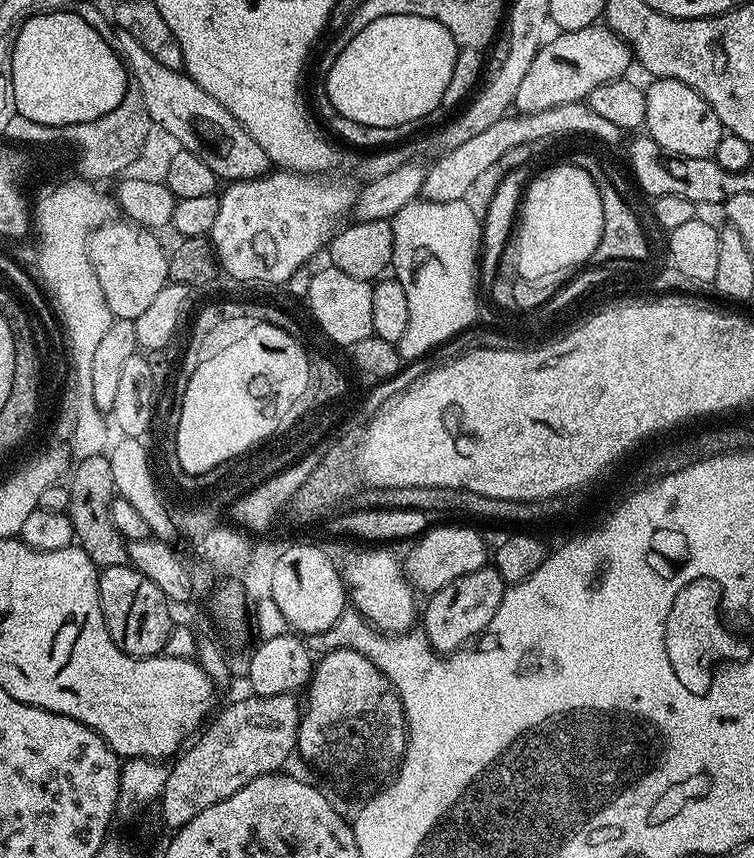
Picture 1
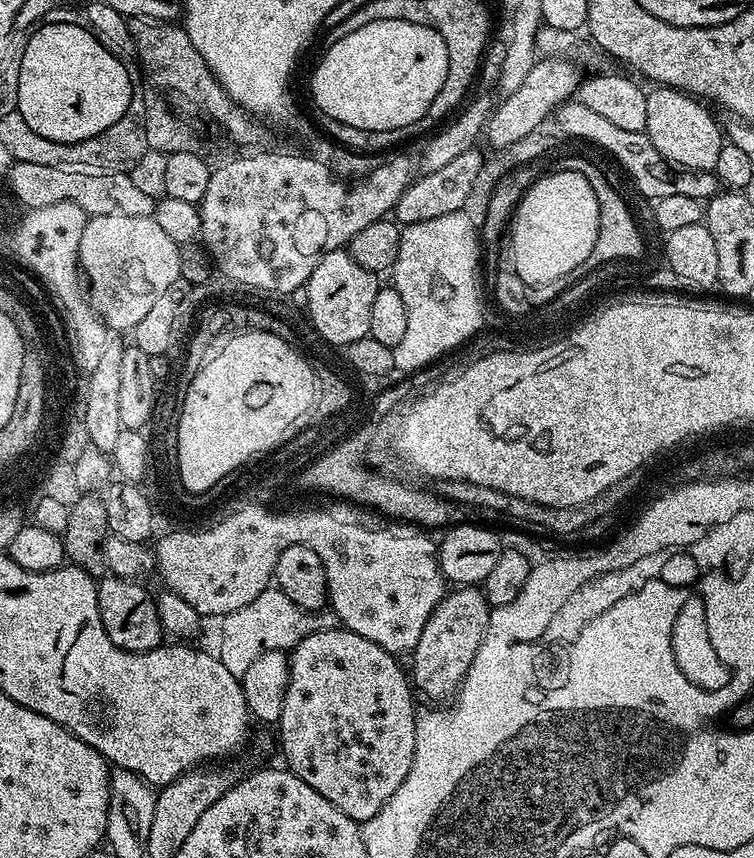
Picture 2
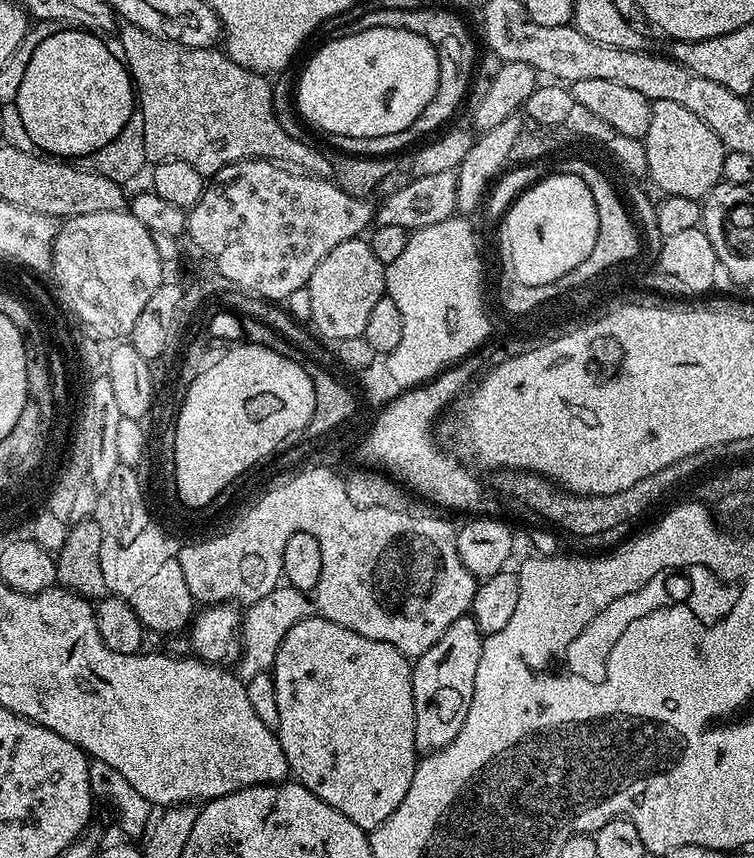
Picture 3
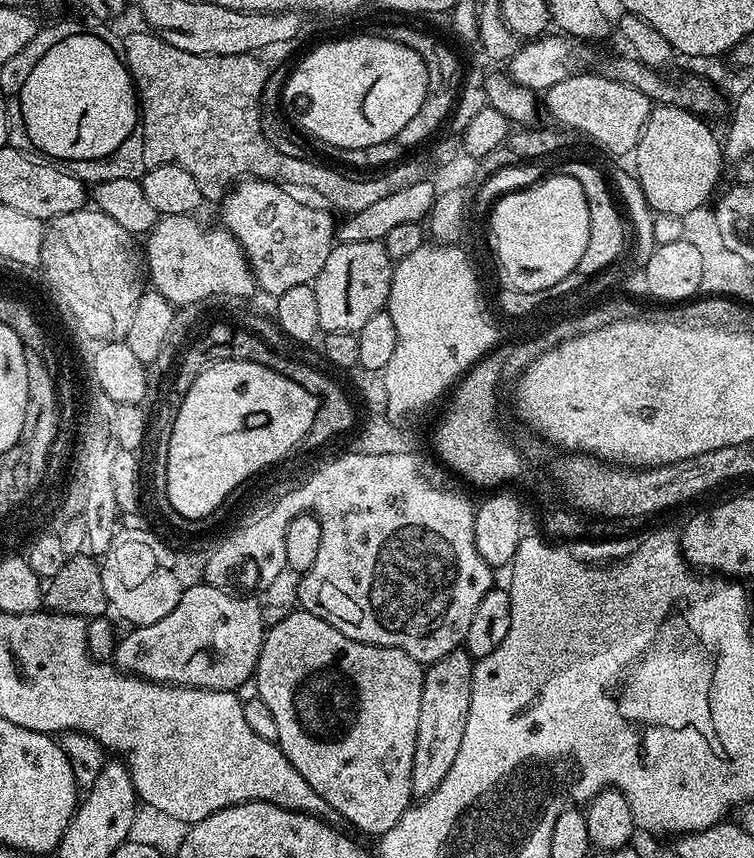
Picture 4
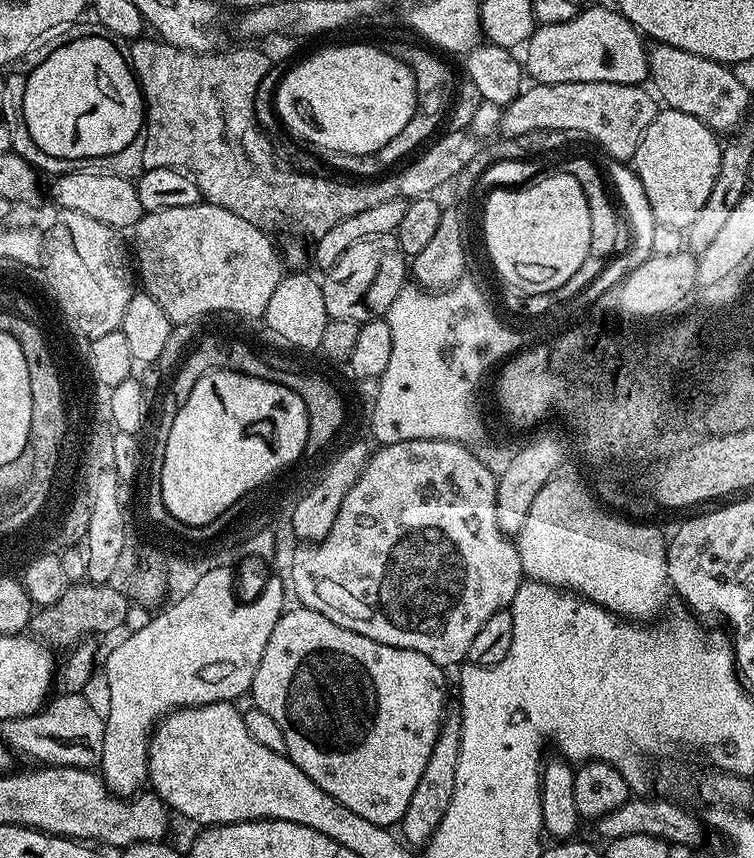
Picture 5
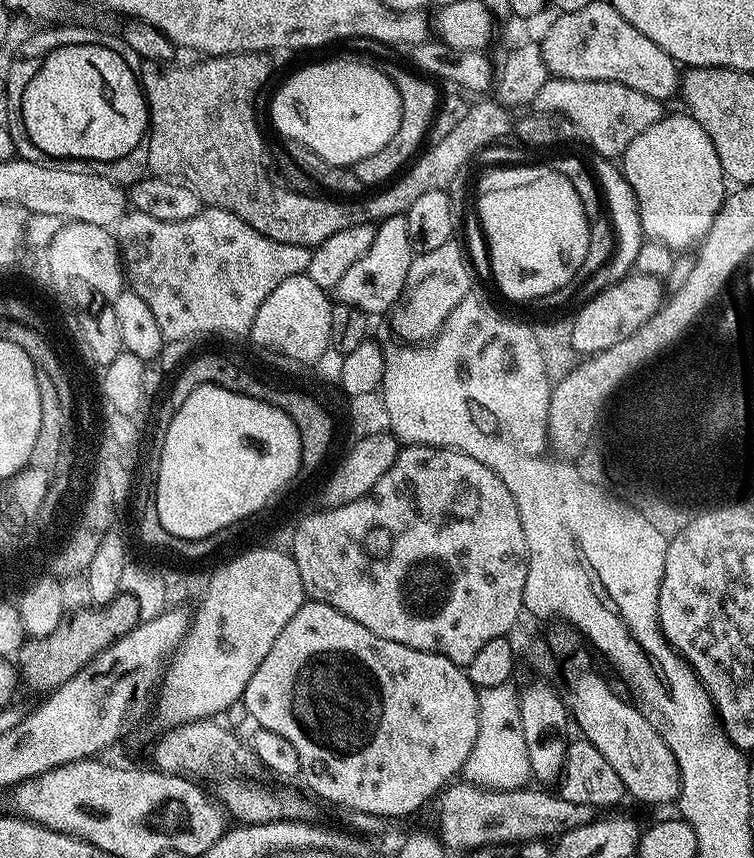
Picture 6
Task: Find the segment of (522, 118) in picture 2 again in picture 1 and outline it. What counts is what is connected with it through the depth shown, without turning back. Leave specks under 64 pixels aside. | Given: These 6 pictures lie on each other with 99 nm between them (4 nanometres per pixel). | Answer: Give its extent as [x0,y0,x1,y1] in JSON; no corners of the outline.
[514,22,634,113]

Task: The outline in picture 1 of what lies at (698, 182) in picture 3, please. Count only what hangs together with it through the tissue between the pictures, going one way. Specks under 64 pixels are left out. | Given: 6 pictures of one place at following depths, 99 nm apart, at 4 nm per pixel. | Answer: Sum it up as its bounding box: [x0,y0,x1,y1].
[644,78,726,158]

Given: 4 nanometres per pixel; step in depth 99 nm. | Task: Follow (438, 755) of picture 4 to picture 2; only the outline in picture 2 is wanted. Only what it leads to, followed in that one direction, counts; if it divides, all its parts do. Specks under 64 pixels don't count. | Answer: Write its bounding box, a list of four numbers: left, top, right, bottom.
[410,586,489,702]

